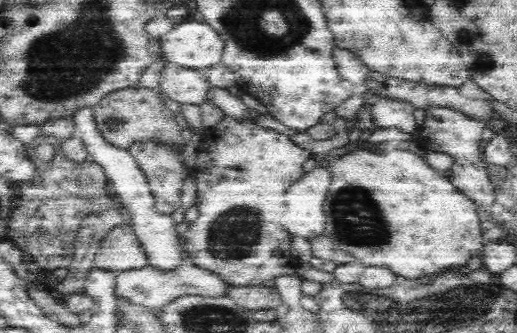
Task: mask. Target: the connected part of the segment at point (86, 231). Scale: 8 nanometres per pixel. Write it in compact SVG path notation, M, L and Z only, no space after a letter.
M107 211L102 216L87 217L85 223L78 229L77 240L75 243L75 256L70 266L67 268L67 275L64 282L59 283L55 288L61 294L68 295L82 294L85 288L86 278L94 270L94 262L102 243L112 228L130 224L122 218L121 213Z

